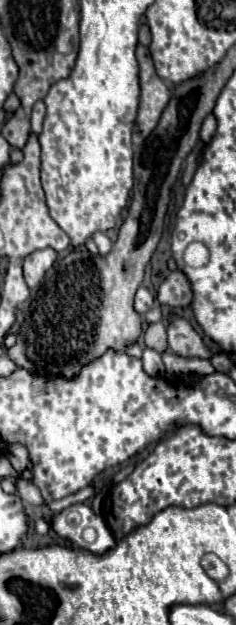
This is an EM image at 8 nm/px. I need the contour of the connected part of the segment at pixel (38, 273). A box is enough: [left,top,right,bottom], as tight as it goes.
[24,249,56,289]

